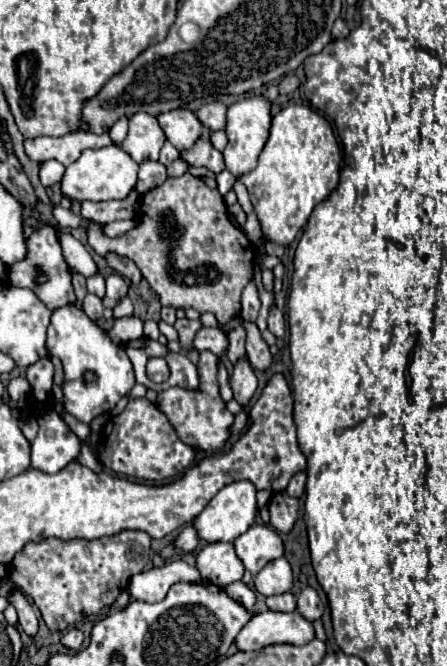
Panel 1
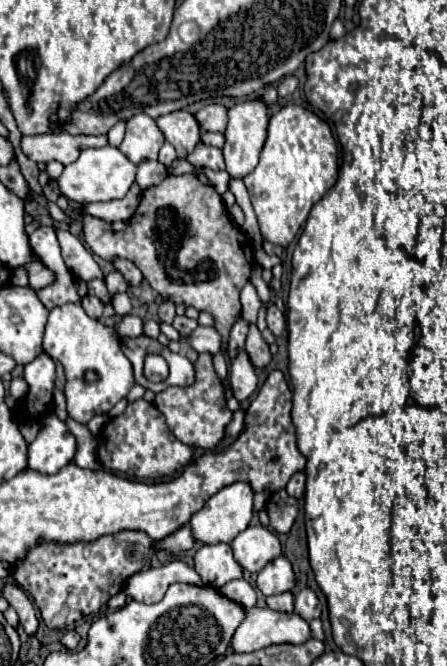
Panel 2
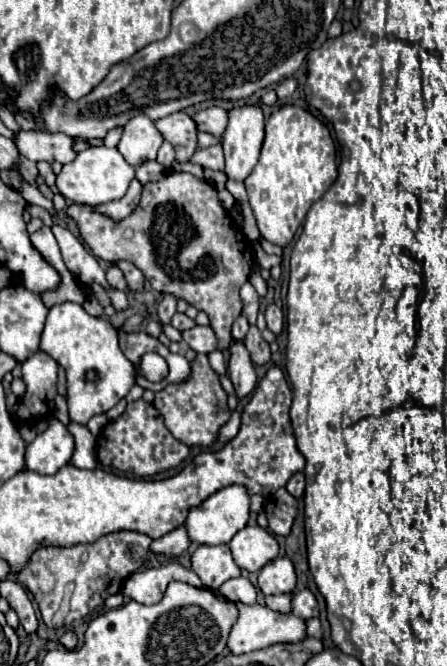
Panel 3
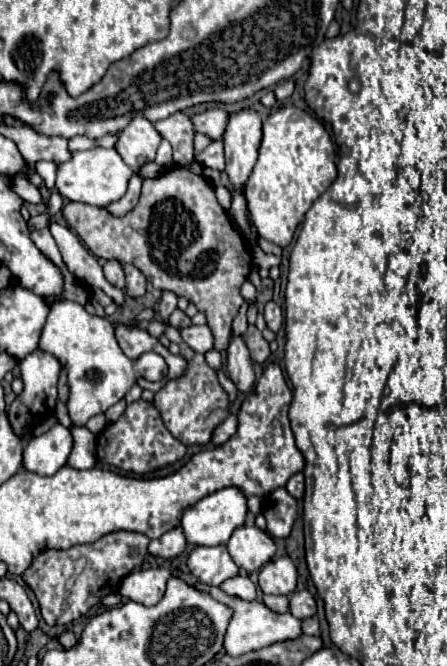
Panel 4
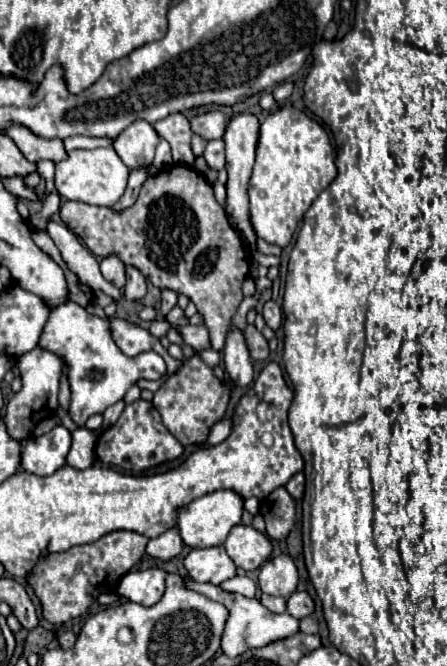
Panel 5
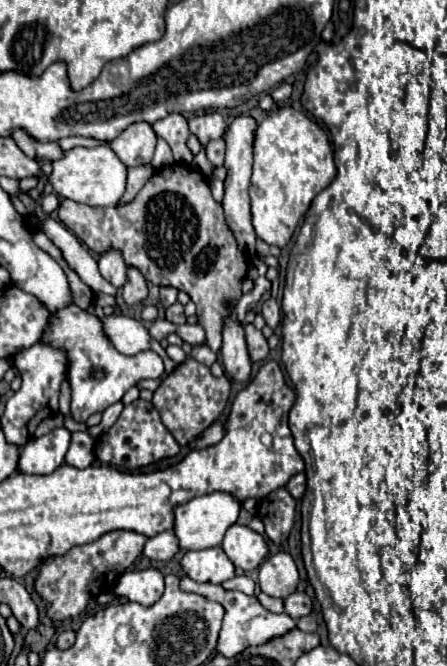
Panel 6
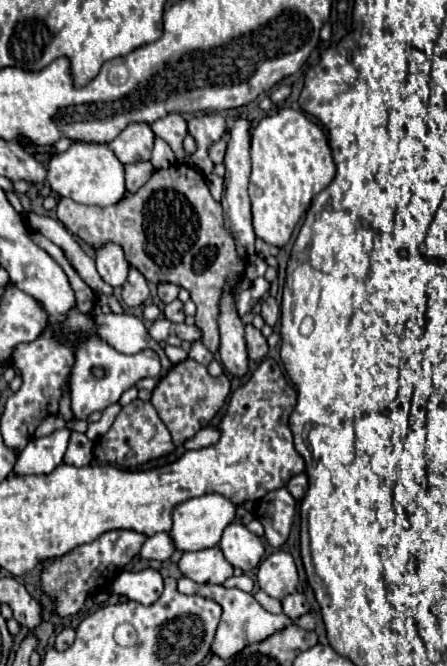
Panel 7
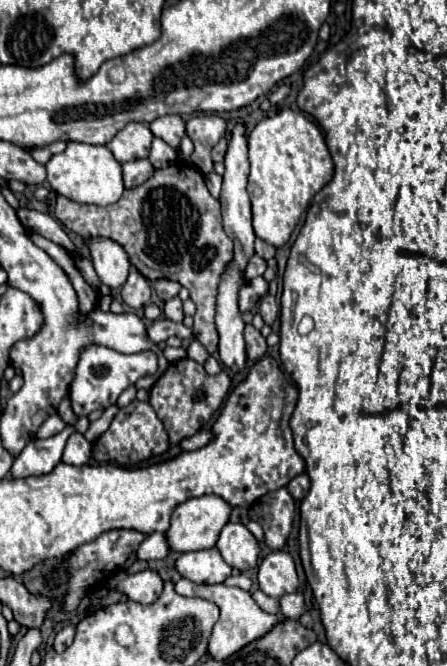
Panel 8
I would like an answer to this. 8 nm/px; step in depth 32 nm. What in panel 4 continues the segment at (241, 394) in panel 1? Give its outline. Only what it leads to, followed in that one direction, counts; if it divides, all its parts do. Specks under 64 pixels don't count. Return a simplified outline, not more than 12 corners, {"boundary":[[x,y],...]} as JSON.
{"boundary":[[230,336],[226,372],[240,392],[256,380],[242,336]]}

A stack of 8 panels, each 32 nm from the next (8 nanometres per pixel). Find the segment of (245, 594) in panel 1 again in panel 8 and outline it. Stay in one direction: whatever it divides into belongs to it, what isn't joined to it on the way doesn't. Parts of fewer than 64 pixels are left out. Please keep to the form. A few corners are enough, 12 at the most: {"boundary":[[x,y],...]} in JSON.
{"boundary":[[244,574],[228,576],[224,584],[250,590],[250,578]]}

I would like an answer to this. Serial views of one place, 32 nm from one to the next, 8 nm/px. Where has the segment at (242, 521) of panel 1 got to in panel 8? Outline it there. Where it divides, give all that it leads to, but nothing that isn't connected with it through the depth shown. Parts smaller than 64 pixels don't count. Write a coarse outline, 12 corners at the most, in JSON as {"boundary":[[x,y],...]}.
{"boundary":[[218,496],[180,504],[166,530],[172,552],[216,546],[230,518]]}

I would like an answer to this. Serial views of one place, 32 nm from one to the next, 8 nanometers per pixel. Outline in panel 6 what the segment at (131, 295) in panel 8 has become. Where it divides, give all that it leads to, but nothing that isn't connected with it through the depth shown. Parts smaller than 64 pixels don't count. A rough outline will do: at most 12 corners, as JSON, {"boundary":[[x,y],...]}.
{"boundary":[[128,268],[122,286],[126,304],[140,304],[148,286],[140,270]]}

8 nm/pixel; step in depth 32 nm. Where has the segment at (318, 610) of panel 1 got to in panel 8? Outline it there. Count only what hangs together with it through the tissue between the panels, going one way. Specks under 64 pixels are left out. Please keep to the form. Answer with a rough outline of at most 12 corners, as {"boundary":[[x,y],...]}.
{"boundary":[[284,594],[280,612],[300,618],[306,612],[302,594]]}

